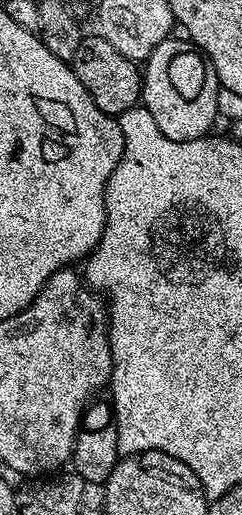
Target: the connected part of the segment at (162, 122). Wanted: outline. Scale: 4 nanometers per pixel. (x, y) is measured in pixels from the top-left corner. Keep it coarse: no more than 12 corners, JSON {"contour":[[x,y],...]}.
{"contour":[[150,54],[141,100],[168,140],[199,140],[218,118],[220,83],[205,57],[197,91],[179,91]]}

